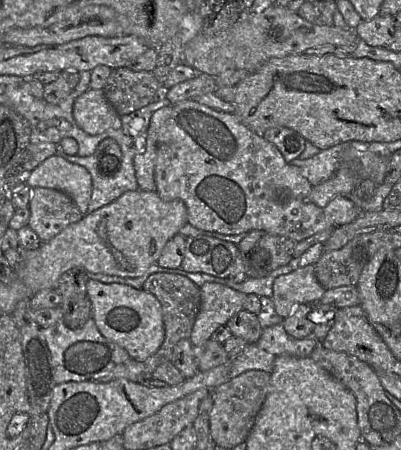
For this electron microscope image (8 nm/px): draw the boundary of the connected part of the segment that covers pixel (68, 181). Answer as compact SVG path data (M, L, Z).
M53 155L28 172L24 183L32 188L60 190L76 203L83 215L87 214L92 196L92 177L83 166Z

